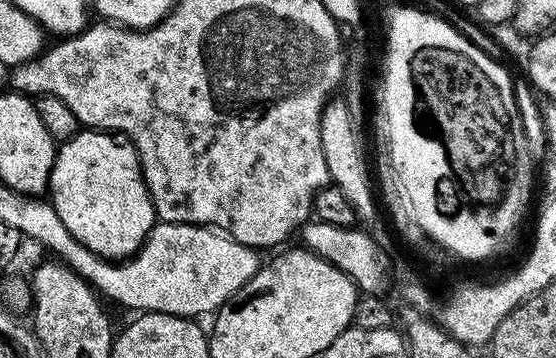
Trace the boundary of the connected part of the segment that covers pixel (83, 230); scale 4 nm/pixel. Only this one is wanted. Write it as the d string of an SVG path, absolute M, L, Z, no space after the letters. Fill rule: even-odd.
M80 130L56 150L49 202L81 245L112 261L134 256L157 222L135 146L130 139L109 131Z

